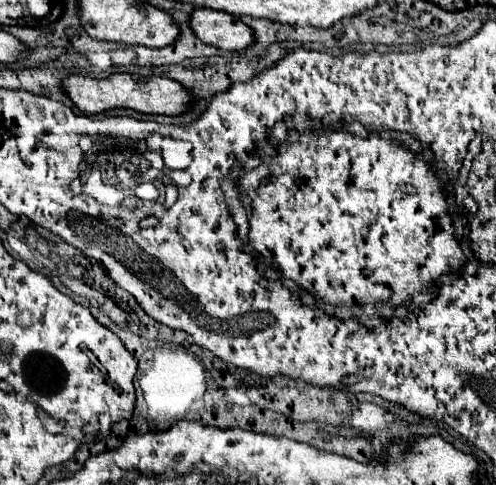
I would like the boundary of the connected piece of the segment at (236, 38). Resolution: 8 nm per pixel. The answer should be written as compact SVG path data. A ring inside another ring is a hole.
M196 7L190 13L190 27L196 37L202 39L202 43L226 51L242 51L254 41L250 27L246 27L230 13L222 13L216 9Z

